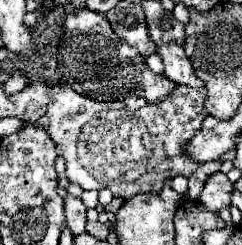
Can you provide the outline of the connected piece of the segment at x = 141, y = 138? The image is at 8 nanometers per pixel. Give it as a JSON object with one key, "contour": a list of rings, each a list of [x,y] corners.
{"contour":[[[61,82],[47,86],[51,90],[47,134],[65,160],[69,180],[83,190],[109,188],[115,198],[129,200],[135,198],[135,194],[161,190],[167,178],[189,178],[201,166],[201,162],[185,154],[185,148],[207,118],[203,110],[207,97],[205,87],[177,84],[163,100],[145,104],[139,110],[129,110],[121,100],[97,102]]]}

